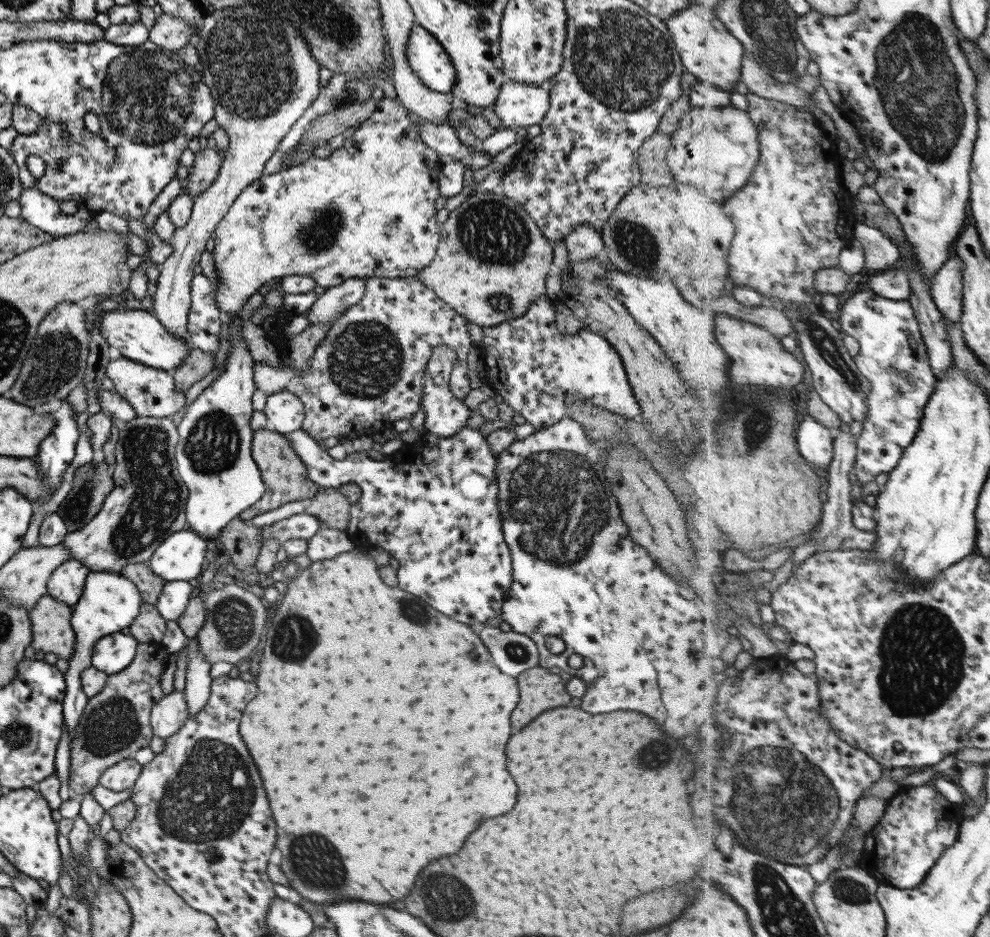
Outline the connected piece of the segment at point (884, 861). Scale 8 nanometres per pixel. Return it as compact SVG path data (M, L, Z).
M934 783L904 789L890 800L884 819L868 834L867 847L859 867L871 871L880 882L904 890L918 890L919 886L927 880L931 870L939 864L944 853L959 841L961 826L966 820L962 804L950 802Z

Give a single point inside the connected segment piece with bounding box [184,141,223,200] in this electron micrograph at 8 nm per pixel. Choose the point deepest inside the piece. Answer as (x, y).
(203, 173)

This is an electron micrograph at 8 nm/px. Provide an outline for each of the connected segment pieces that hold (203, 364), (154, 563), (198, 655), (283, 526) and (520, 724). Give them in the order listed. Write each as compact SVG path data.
M192 346L192 351L185 356L181 365L172 372L176 388L186 393L194 382L202 380L213 370L215 366L214 357L215 354L204 352L200 348Z
M179 530L157 546L148 561L152 572L165 581L189 581L202 574L210 540L193 530Z
M196 637L188 638L189 659L186 671L186 688L183 691L186 696L189 717L198 715L204 705L208 703L212 678L210 677L209 662L206 662L204 655L199 650Z
M306 512L295 514L290 518L273 522L272 524L261 527L262 544L271 538L274 538L280 545L290 539L312 538L318 529L323 528L321 520Z
M538 666L520 673L520 702L512 714L512 734L520 732L528 722L532 722L546 708L564 706L570 702L566 683L560 675L550 673L548 668Z

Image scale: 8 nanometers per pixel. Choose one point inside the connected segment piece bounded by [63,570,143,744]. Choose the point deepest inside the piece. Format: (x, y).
(109, 602)

